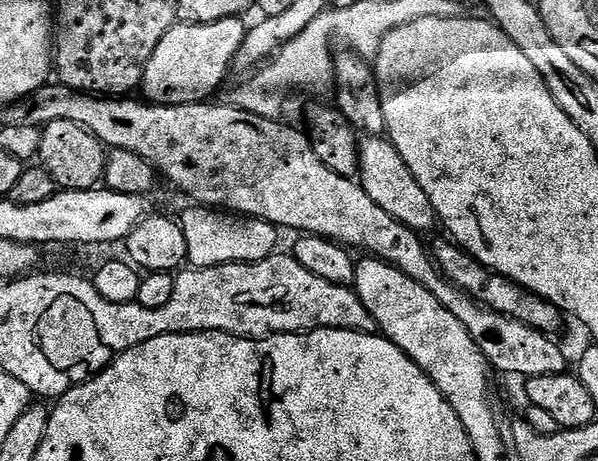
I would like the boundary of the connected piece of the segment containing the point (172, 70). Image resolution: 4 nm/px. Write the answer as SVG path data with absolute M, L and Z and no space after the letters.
M243 18L223 19L213 23L177 22L158 41L154 57L144 66L143 98L147 102L169 107L187 103L203 103L224 83L228 70L233 70L236 54L242 49L246 23Z

